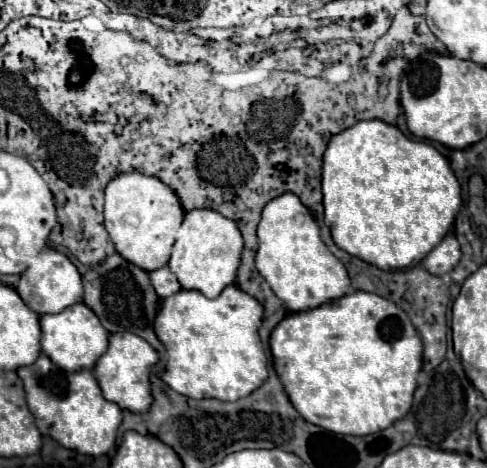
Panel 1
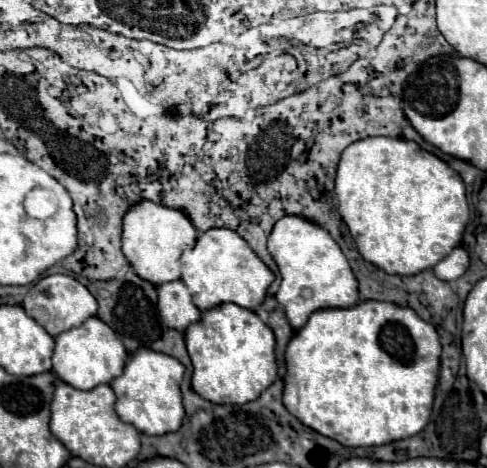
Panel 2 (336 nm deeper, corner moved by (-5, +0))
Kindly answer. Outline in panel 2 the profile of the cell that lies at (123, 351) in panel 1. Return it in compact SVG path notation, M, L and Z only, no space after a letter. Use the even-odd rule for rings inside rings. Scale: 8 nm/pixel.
M139 349L137 353L133 353L123 369L123 375L113 379L111 383L117 395L115 411L119 419L137 427L137 431L145 435L165 435L177 431L185 417L179 389L183 373L185 367L165 353L157 353L151 349Z

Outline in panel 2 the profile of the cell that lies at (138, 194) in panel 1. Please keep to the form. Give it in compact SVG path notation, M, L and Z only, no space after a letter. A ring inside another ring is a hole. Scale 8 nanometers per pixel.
M141 201L123 217L123 255L131 263L133 271L155 287L181 279L181 255L185 249L195 247L195 241L197 231L189 217L183 211L169 209L159 203Z

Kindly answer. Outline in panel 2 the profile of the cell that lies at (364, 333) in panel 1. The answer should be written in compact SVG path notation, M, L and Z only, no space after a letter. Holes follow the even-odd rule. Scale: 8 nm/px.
M361 301L349 309L321 309L309 317L307 325L301 331L297 331L287 345L287 351L285 351L287 377L285 377L283 403L285 403L287 411L291 415L295 415L303 425L311 427L313 431L317 431L325 437L339 441L343 447L377 447L377 445L401 441L401 439L417 435L419 431L423 431L425 423L429 423L437 377L439 377L439 357L441 357L441 343L439 343L439 335L437 335L435 327L431 323L423 321L409 307L399 307L395 303L383 303L383 301Z

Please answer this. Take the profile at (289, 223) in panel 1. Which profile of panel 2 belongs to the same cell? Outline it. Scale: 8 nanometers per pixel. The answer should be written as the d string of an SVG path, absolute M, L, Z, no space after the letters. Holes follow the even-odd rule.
M297 215L279 219L269 235L269 253L283 277L277 301L285 307L285 315L295 331L299 331L309 315L327 307L353 307L359 301L357 279L329 231Z

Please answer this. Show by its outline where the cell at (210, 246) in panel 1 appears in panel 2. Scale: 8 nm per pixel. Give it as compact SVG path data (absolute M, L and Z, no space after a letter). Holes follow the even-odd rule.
M209 229L199 235L195 249L191 249L189 257L185 259L181 281L187 285L191 301L199 307L199 311L207 311L223 303L235 303L255 311L263 303L275 275L235 231Z

